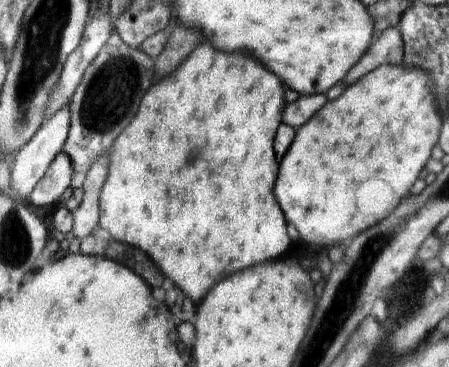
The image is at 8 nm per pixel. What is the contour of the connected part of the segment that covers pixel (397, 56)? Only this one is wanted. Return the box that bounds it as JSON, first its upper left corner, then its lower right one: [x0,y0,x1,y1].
[344,27,403,84]

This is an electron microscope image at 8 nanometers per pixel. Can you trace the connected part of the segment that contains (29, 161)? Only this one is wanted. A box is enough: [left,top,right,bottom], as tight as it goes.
[10,100,71,203]

